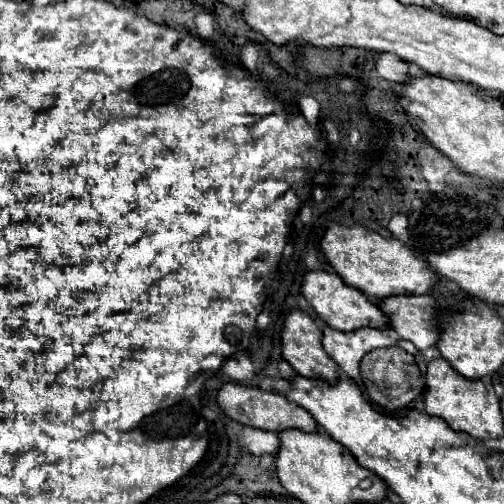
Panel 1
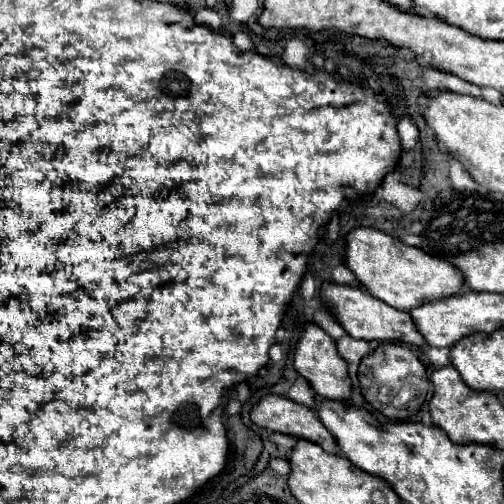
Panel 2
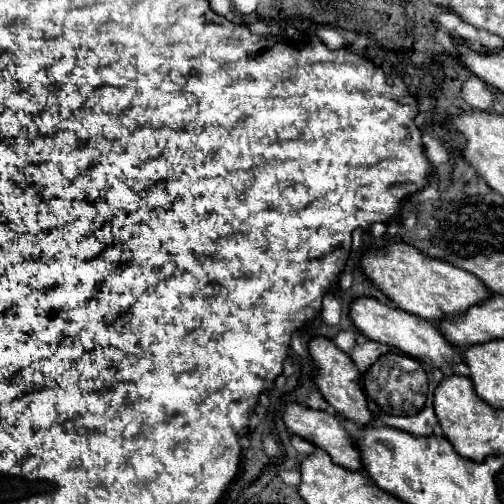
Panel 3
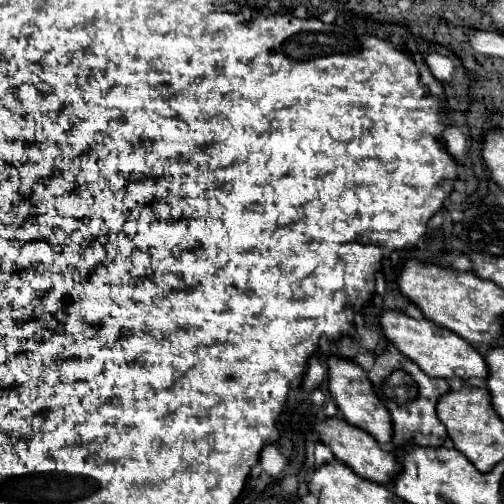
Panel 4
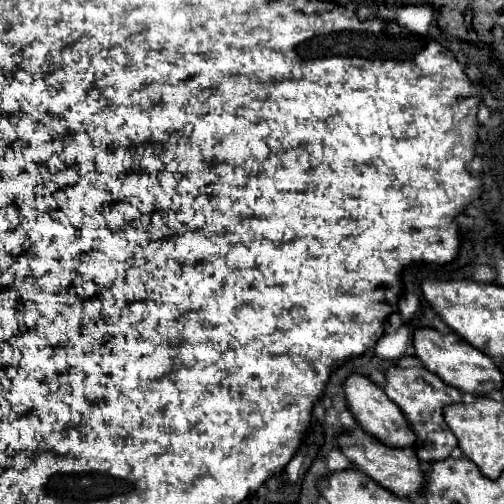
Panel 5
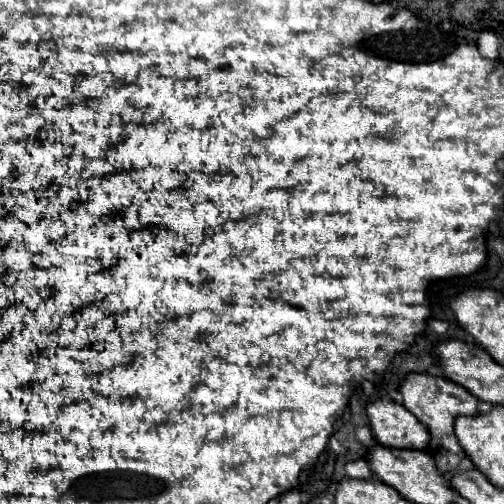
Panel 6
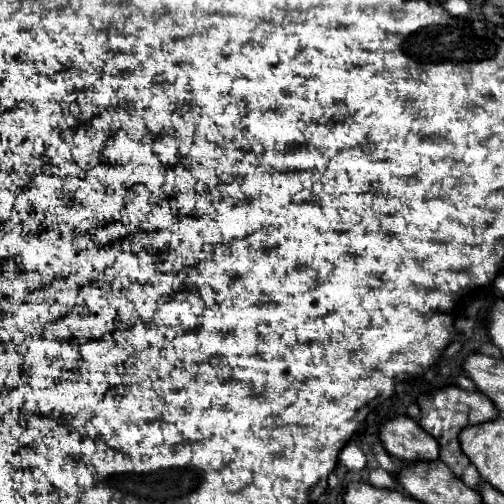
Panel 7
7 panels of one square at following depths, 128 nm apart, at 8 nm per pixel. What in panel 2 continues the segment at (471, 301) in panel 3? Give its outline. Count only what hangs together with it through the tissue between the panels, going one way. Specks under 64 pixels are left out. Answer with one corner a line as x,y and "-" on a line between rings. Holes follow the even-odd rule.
356,228
348,234
346,266
356,274
356,278
368,288
368,292
372,296
380,298
382,302
386,302
388,306
392,306
396,310
408,312
408,310
416,308
416,304
426,304
428,300
442,300
444,296
458,296
460,292
468,292
468,286
464,284
464,274
456,266
450,266
446,260
434,258
434,256
426,254
424,250
408,246
408,244
400,242
398,238
394,240
394,236
374,230
374,228

